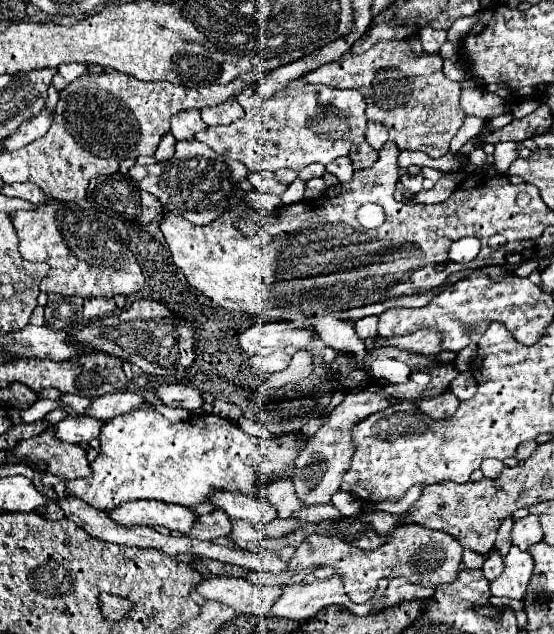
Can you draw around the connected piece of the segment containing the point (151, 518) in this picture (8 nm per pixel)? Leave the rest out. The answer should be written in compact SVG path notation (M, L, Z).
M132 500L120 504L118 508L106 510L106 514L110 516L110 520L126 528L164 526L168 530L178 530L182 534L186 534L188 528L192 528L196 522L196 514L192 510L160 500Z

